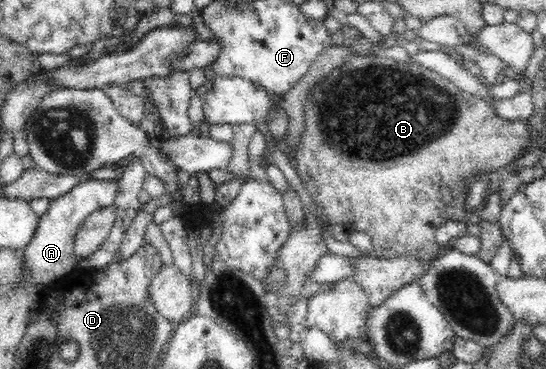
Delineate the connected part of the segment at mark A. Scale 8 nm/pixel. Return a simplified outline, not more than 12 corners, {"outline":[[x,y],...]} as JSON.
{"outline":[[90,179],[53,200],[23,249],[25,287],[77,270],[75,235],[112,206],[114,181]]}

